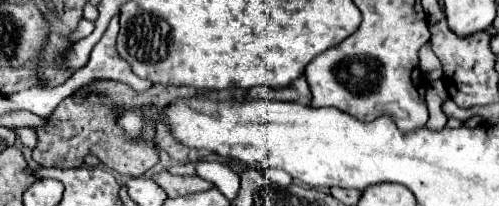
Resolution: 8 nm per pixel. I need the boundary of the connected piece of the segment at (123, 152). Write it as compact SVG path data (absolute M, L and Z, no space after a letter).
M93 82L89 86L83 86L73 96L65 98L57 110L49 116L47 126L37 128L37 148L33 150L33 160L39 166L55 166L55 168L79 168L83 166L83 158L87 154L95 154L105 166L117 170L125 176L143 176L147 170L151 170L159 158L157 150L151 144L153 138L153 126L149 126L147 136L143 144L137 144L133 140L127 140L121 130L115 126L115 112L113 108L123 106L141 106L145 102L143 94L137 94L131 86L119 84L119 82Z

